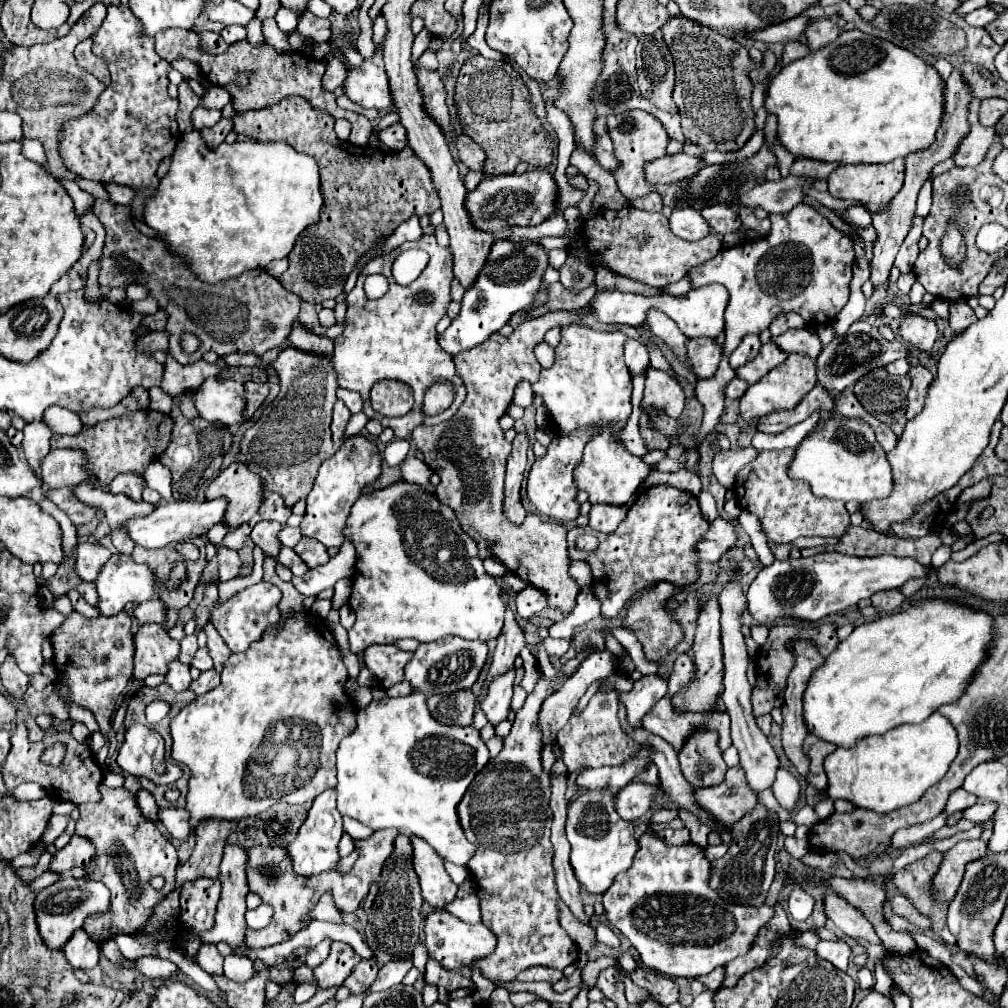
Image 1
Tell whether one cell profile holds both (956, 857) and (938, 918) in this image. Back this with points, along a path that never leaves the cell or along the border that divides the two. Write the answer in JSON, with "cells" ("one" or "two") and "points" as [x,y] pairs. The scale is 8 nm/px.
{"cells":"two","points":[[943,854],[942,862],[932,881],[931,896],[936,900],[936,903],[948,905]]}

